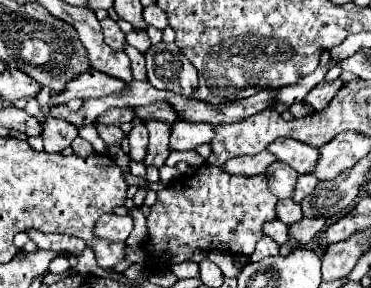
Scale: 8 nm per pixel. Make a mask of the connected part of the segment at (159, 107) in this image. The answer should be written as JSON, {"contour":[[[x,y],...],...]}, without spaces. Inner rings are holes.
{"contour":[[[154,102],[150,106],[142,106],[142,108],[134,108],[136,112],[136,118],[140,120],[160,120],[160,122],[168,122],[168,124],[174,124],[178,120],[174,108],[170,104],[164,104],[164,102]]]}

